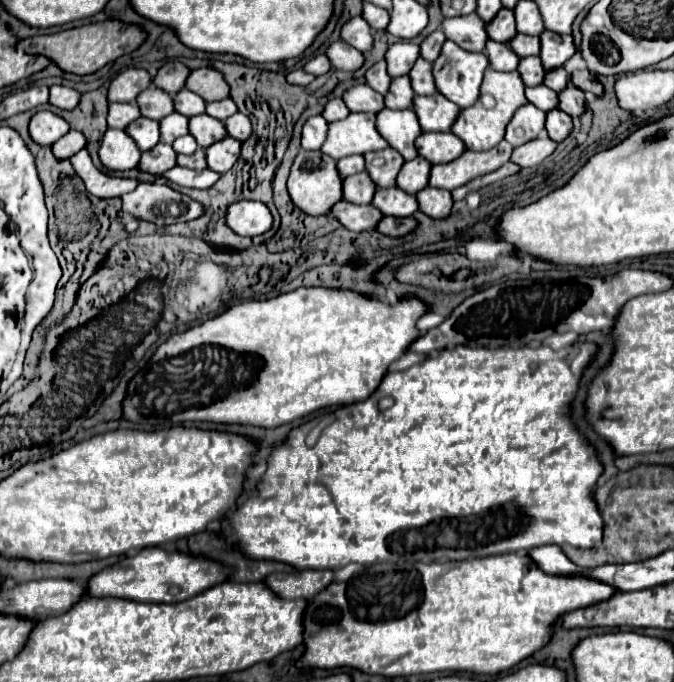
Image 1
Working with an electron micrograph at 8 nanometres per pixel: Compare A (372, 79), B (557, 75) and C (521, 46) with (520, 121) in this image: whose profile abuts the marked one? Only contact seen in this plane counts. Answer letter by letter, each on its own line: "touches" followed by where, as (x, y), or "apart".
A: apart
B: apart
C: apart

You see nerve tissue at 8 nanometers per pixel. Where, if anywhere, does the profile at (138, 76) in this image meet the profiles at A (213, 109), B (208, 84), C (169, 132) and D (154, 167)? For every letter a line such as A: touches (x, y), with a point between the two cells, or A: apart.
A: apart
B: apart
C: apart
D: apart

